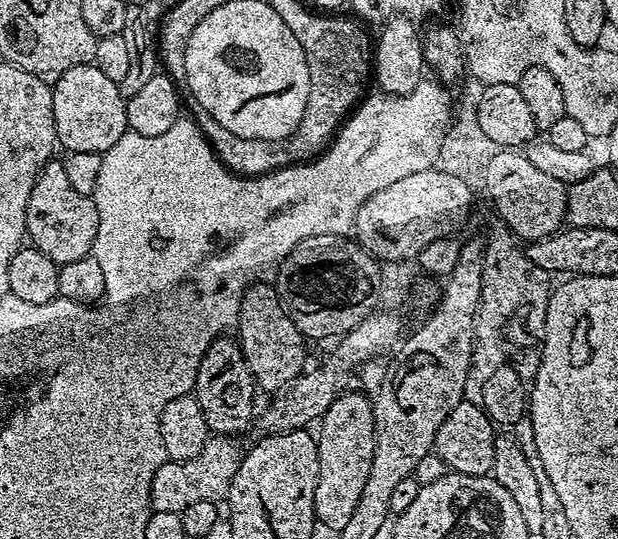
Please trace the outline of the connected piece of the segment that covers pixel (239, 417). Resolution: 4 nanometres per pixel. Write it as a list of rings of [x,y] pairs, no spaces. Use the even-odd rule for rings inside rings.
[[[220,335],[212,340],[198,365],[193,390],[193,396],[202,407],[207,428],[212,434],[236,436],[246,427],[253,415],[253,383],[255,381],[244,359],[242,346],[229,335]]]

